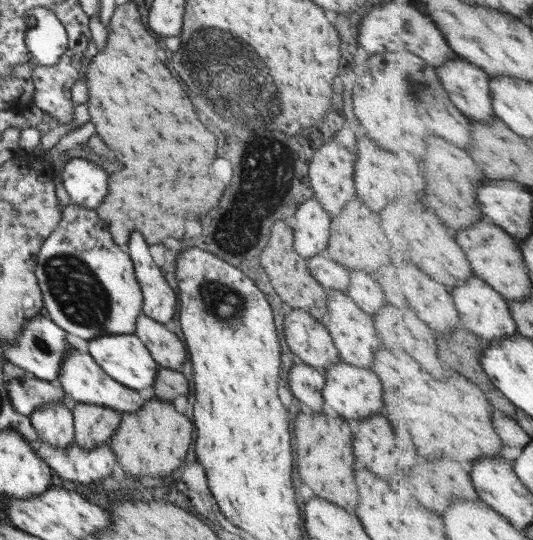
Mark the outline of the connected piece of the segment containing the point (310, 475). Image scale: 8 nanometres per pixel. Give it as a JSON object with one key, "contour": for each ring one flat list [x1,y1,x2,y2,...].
{"contour":[[297,412,293,418,293,436,295,436,295,466,297,474,305,486,309,486,315,496,325,498,339,508,355,508,359,494,353,482,353,454,351,454,351,430,345,420,331,418,321,413,307,415]]}

